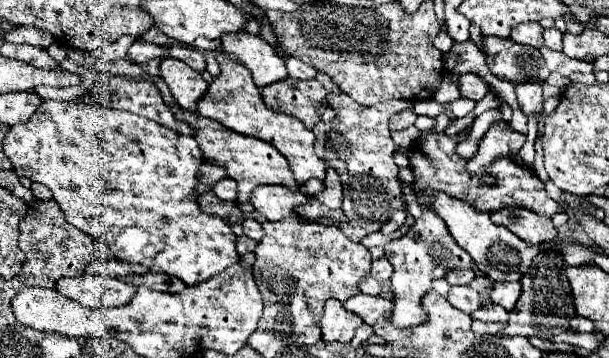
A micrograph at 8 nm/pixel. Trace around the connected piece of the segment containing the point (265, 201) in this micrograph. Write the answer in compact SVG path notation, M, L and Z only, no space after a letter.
M259 186L251 194L251 204L267 220L299 218L299 214L295 214L295 206L299 202L307 202L307 196L303 192L293 192L285 186Z

